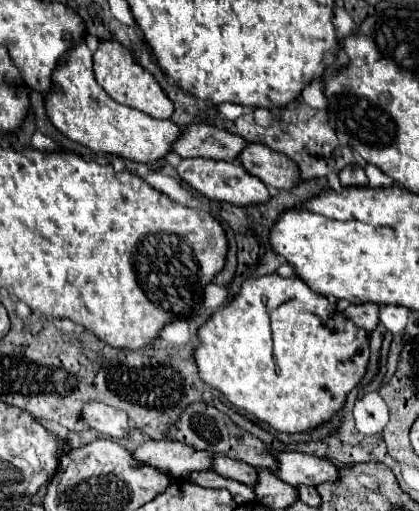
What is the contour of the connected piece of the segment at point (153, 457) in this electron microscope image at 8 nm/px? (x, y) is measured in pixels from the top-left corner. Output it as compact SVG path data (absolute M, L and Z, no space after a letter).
M146 441L134 453L134 459L140 463L156 465L156 469L170 471L172 477L184 479L190 477L194 471L210 471L212 469L212 455L192 449L190 445L178 441Z

